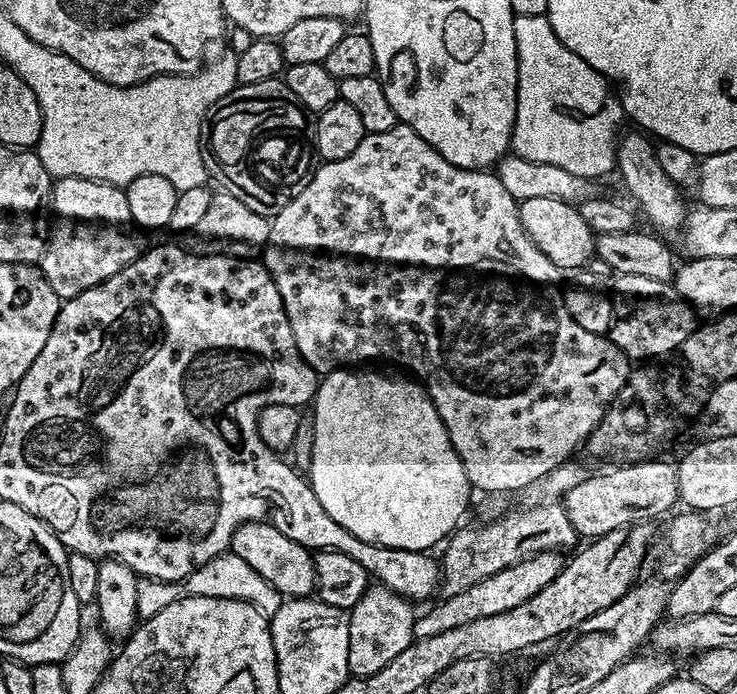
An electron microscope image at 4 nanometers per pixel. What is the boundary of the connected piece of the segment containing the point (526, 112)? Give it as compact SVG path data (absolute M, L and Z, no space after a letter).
M547 16L515 17L514 34L518 94L511 151L530 162L562 166L579 176L596 178L599 172L611 173L616 166L616 123L625 115L609 81L560 41Z

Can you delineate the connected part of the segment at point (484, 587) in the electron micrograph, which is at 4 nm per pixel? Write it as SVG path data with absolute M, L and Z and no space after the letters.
M543 552L534 558L526 558L514 566L506 566L506 570L498 570L490 578L482 578L470 590L462 590L462 594L441 599L441 604L433 606L429 612L420 612L416 617L416 636L430 638L434 634L442 634L442 630L454 630L454 626L466 626L466 622L474 622L476 618L490 618L490 614L506 614L506 610L514 610L514 606L522 606L542 586L550 586L554 578L564 569L566 560L559 552Z

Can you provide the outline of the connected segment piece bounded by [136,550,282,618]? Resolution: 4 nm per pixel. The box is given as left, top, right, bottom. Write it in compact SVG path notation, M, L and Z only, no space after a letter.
M229 550L222 553L221 556L215 556L210 562L206 562L206 566L194 570L194 574L190 574L179 582L141 579L138 586L136 610L141 617L147 618L158 614L158 610L166 610L166 606L170 606L170 602L178 602L187 596L234 598L254 606L269 618L276 613L282 603L280 592L274 590L274 586L270 586L270 582L266 582L266 578L262 578L262 574L257 574L252 567L246 566L246 562L242 562L242 558L238 558Z

